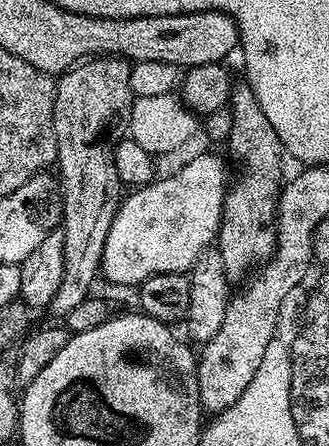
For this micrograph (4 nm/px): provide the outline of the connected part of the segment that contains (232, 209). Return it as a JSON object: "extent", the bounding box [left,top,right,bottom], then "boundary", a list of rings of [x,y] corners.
{"extent":[217,84,285,283],"boundary":[[[236,84],[232,88],[229,108],[233,115],[233,131],[229,131],[225,145],[231,148],[243,170],[236,181],[234,178],[230,182],[223,196],[217,251],[228,282],[236,283],[242,282],[252,270],[266,263],[275,251],[275,213],[279,210],[279,190],[285,184],[282,169],[285,150],[277,131],[273,131],[273,123],[269,123],[265,111],[261,111],[261,103],[257,103],[250,84]]]}

